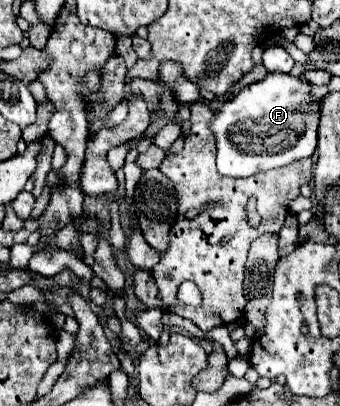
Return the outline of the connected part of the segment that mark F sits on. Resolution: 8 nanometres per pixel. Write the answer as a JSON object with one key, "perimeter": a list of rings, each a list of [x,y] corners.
{"perimeter":[[[268,72],[260,82],[242,88],[230,102],[214,110],[212,132],[218,146],[218,172],[232,178],[280,168],[316,152],[320,100],[312,98],[310,84],[284,72]]]}

